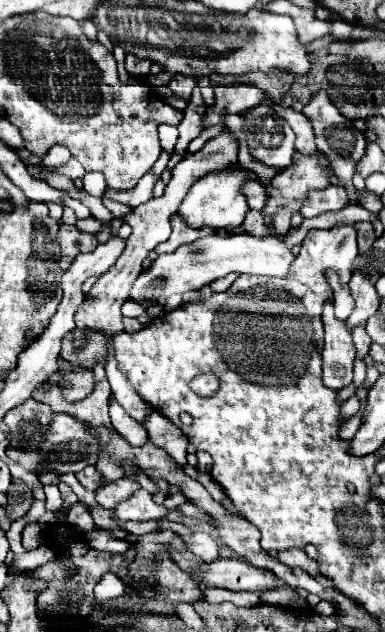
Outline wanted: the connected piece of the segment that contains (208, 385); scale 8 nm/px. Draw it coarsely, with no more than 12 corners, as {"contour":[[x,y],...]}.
{"contour":[[199,374],[189,382],[197,396],[219,392],[215,374]]}

